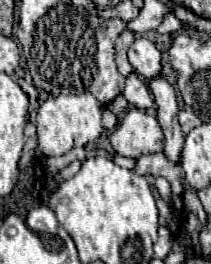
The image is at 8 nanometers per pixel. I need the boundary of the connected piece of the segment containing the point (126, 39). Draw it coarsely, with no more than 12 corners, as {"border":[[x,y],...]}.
{"border":[[133,32],[117,38],[117,66],[123,76],[133,68],[127,60],[127,48],[133,44]]}

